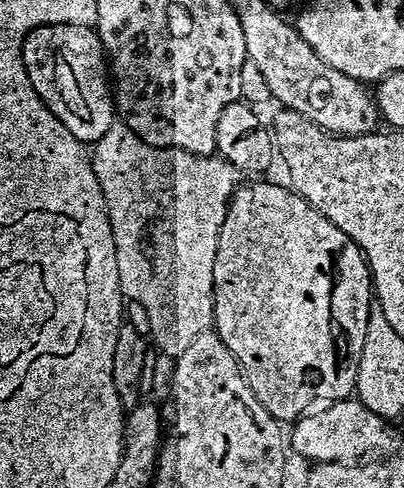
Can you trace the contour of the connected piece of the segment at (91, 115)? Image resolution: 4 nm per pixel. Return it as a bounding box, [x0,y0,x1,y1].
[22,23,116,143]

